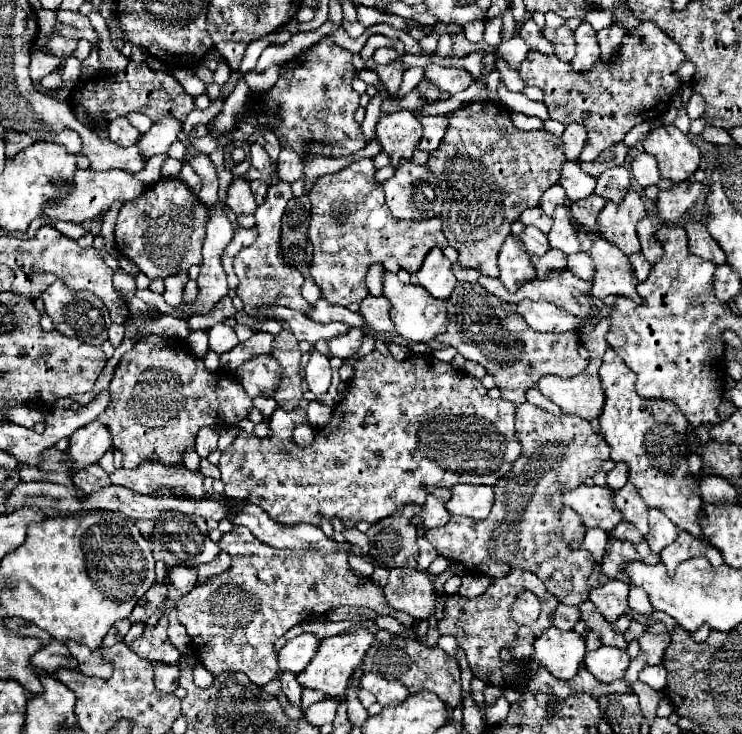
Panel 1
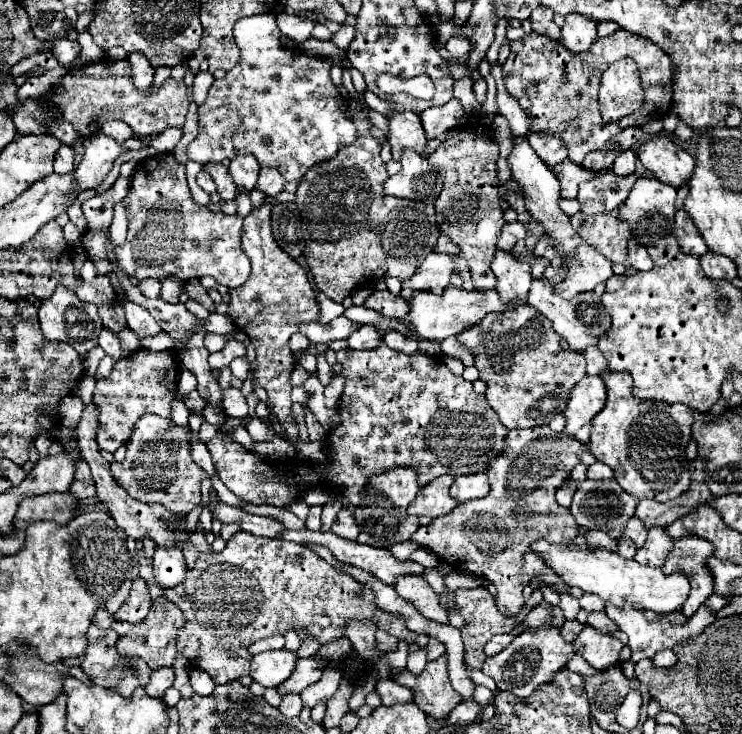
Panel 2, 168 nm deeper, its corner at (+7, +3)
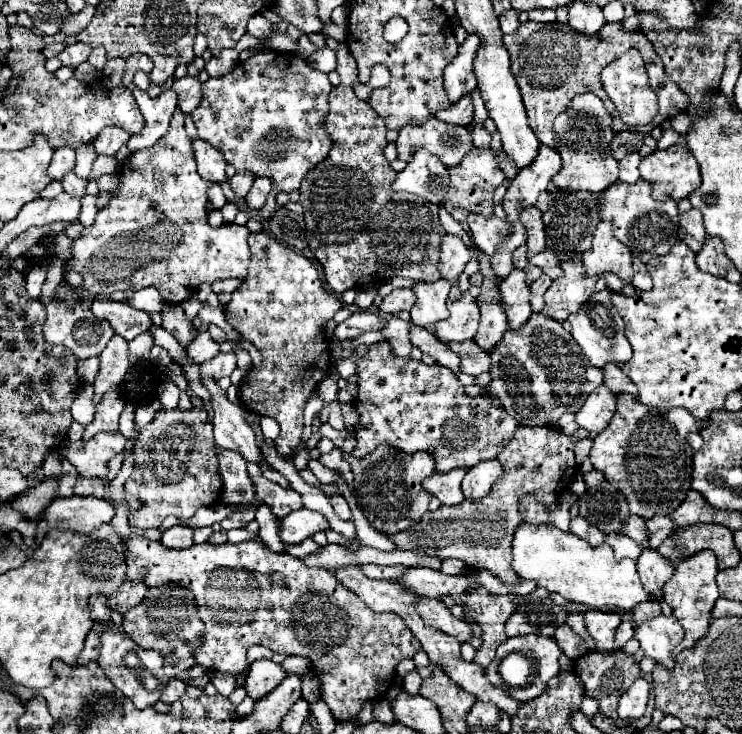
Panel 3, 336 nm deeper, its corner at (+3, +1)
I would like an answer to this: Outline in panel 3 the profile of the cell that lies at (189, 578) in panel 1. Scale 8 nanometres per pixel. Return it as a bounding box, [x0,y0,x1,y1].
[160,526,194,550]

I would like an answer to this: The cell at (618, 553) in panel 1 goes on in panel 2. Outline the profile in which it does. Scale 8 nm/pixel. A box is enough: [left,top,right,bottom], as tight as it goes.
[586,530,618,550]

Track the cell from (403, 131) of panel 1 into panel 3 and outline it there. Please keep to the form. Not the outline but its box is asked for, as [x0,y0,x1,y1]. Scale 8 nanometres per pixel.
[398,118,474,166]

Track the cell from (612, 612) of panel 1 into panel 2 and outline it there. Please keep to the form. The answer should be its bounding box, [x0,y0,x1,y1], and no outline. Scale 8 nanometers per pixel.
[606,604,714,662]

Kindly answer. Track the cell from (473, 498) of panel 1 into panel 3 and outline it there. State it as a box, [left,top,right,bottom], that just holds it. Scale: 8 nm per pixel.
[462,460,502,500]

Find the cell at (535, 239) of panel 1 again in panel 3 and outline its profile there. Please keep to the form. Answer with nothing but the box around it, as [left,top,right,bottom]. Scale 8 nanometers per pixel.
[466,214,510,256]

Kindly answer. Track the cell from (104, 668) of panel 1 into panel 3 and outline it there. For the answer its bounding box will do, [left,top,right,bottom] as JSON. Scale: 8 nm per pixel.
[98,630,168,708]

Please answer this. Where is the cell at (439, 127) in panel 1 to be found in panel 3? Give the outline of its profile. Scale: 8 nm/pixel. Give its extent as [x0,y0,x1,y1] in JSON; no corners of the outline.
[438,96,474,126]

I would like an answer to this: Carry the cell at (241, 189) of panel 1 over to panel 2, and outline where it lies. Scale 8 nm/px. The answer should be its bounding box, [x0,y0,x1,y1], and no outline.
[206,164,238,202]

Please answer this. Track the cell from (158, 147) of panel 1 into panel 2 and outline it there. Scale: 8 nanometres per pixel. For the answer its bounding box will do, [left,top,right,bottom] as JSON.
[76,132,124,188]

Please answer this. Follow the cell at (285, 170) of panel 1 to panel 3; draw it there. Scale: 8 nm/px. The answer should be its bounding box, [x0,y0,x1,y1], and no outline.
[246,178,272,212]

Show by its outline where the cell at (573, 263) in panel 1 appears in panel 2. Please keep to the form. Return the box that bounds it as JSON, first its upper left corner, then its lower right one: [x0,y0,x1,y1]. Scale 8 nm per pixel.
[544,266,568,282]

